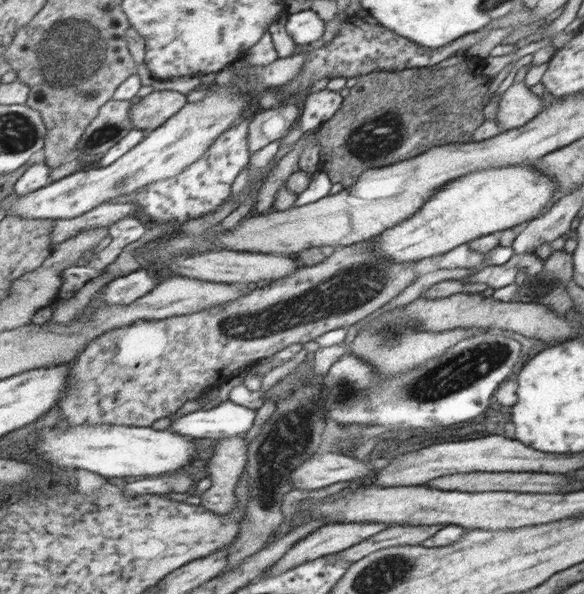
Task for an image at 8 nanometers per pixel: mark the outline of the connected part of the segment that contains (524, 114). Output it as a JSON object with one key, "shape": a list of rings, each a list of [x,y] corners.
{"shape":[[[520,83],[510,85],[502,94],[498,104],[495,121],[503,131],[526,124],[543,109],[543,102]]]}

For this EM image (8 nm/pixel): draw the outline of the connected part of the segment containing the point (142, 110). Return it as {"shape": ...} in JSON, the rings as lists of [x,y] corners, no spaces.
{"shape":[[[174,90],[153,91],[131,108],[135,129],[150,132],[187,105],[187,95]]]}

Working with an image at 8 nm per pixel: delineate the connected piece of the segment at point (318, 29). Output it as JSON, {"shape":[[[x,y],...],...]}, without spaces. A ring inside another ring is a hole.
{"shape":[[[311,9],[300,10],[287,16],[286,30],[294,44],[307,44],[323,34],[323,20]]]}

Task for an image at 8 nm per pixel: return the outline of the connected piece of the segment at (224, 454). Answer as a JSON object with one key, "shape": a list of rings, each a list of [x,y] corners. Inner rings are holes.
{"shape":[[[245,435],[218,440],[211,458],[206,460],[211,487],[202,493],[201,504],[214,513],[228,515],[237,504],[238,482],[248,465],[249,444]]]}

